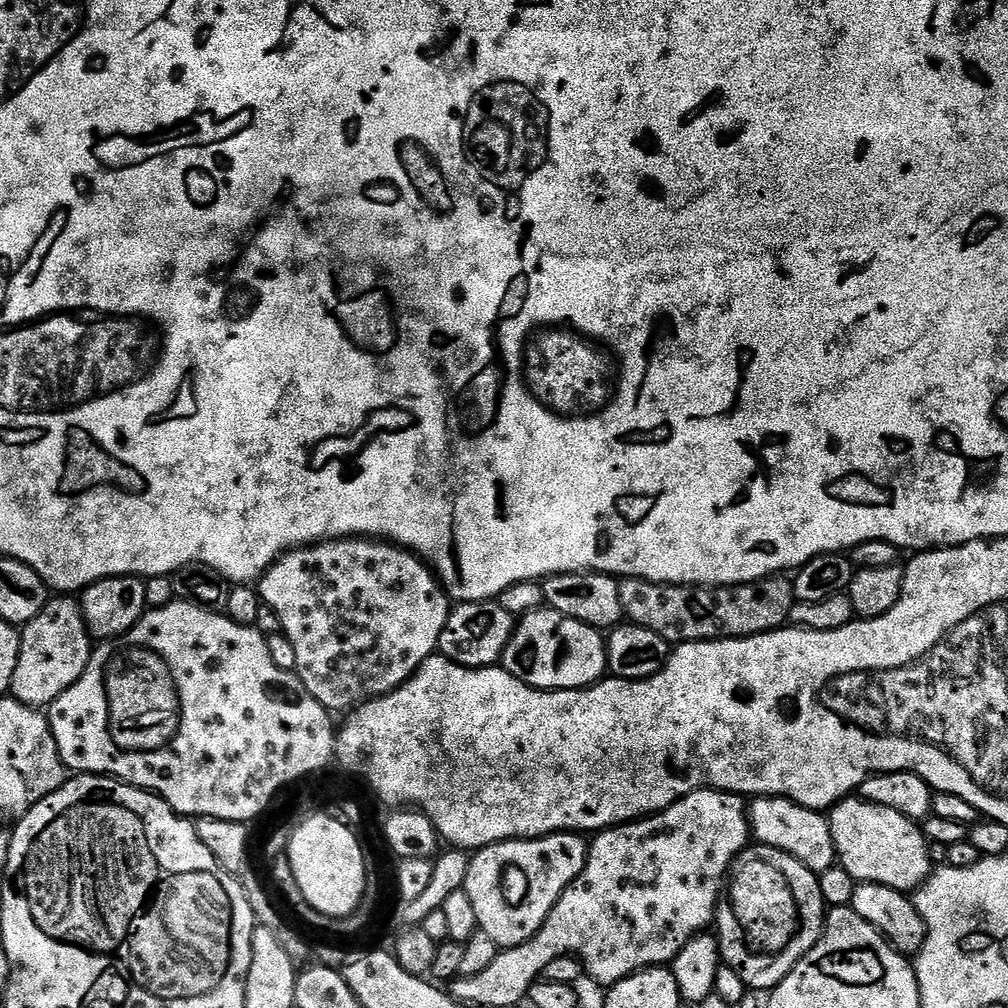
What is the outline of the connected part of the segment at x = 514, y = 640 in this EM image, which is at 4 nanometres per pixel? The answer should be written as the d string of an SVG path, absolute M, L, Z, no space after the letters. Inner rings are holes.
M545 606L519 617L516 631L504 651L502 667L514 674L516 680L526 682L532 688L586 688L605 679L608 645L597 629L570 620Z

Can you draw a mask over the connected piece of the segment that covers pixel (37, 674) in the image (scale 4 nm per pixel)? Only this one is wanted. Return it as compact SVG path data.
M72 598L49 599L41 612L19 629L19 634L18 666L14 666L11 699L31 708L47 709L82 678L94 651L80 605Z

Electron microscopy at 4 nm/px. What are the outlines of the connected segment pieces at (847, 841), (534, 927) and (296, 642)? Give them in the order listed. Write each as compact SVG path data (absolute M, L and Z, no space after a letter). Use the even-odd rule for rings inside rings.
M845 798L831 809L828 825L834 838L839 867L844 868L847 874L861 884L881 884L908 894L919 889L933 871L934 865L928 853L929 841L921 825L898 814L898 810L886 810L886 806L872 804L869 800Z
M557 832L553 835L541 836L534 840L501 840L499 844L491 844L479 849L468 861L468 873L465 876L462 887L462 890L470 898L470 903L474 906L474 914L478 914L479 931L490 934L490 938L494 938L494 942L498 942L498 946L502 950L505 948L516 948L520 944L525 944L530 938L534 938L538 934L538 930L542 930L542 926L546 922L550 910L554 910L558 898L562 898L562 894L575 882L578 874L582 874L588 858L588 845L589 841L583 835L574 832Z
M341 538L339 540L322 540L315 544L309 544L303 548L293 548L285 552L276 563L271 564L268 571L258 581L258 591L263 603L278 614L280 631L286 638L290 638L290 646L294 646L294 654L298 654L296 663L296 675L306 686L306 690L329 713L351 713L368 703L369 700L377 700L380 696L386 696L395 691L411 679L412 675L426 662L440 647L440 635L448 621L450 611L450 597L444 591L444 585L440 583L435 572L425 561L421 560L415 552L409 552L406 548L391 542L385 542L379 538Z

